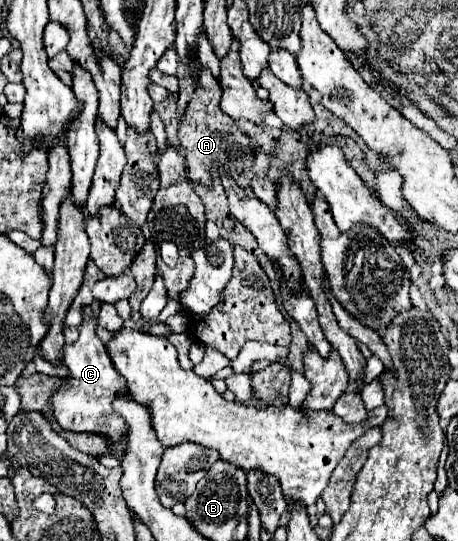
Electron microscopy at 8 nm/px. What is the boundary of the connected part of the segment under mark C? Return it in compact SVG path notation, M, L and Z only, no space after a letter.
M99 306L91 308L91 314L81 314L83 322L79 326L79 340L75 344L67 344L63 348L63 364L69 368L69 378L67 386L53 394L53 410L57 422L63 426L63 430L73 430L73 432L97 432L97 434L107 434L113 444L115 444L115 454L123 454L125 450L125 434L127 434L127 424L123 418L113 410L111 402L117 396L117 392L125 390L123 376L117 374L107 346L97 338L95 328L97 328L97 316L99 316Z

